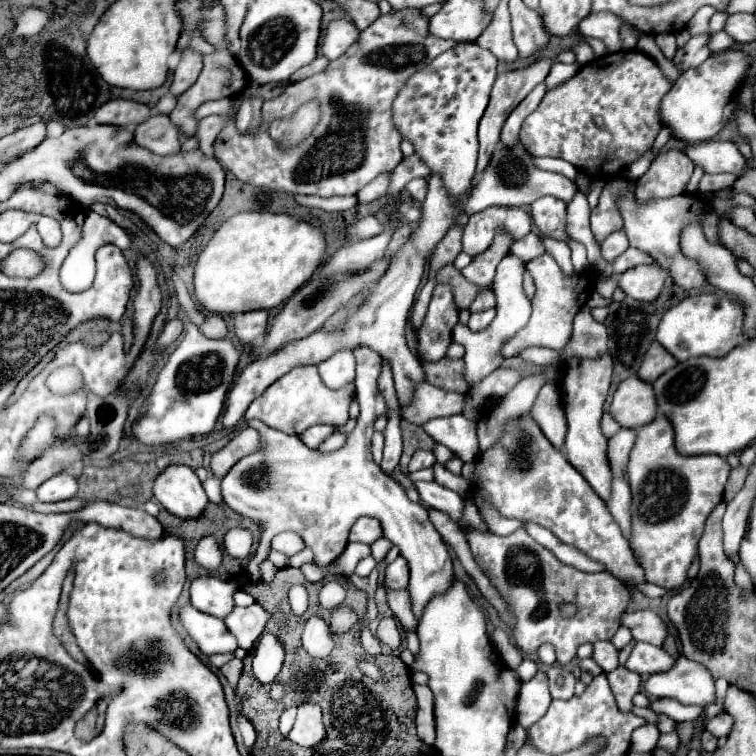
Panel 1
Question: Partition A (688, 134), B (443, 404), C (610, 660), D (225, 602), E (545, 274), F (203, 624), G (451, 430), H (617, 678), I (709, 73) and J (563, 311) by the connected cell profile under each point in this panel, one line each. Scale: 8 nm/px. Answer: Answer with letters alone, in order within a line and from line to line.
A I
B
C
D
E J
F
G
H

